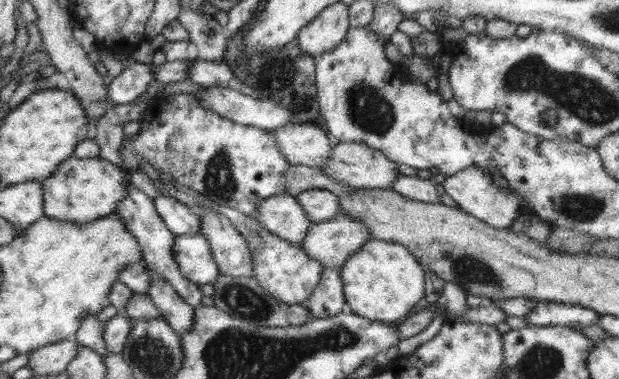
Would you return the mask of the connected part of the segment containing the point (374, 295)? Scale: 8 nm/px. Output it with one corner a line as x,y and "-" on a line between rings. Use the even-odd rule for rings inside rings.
367,240
340,268
345,301
353,313
363,318
379,323
394,323
405,318
413,310
413,306
425,298
427,269
401,244

